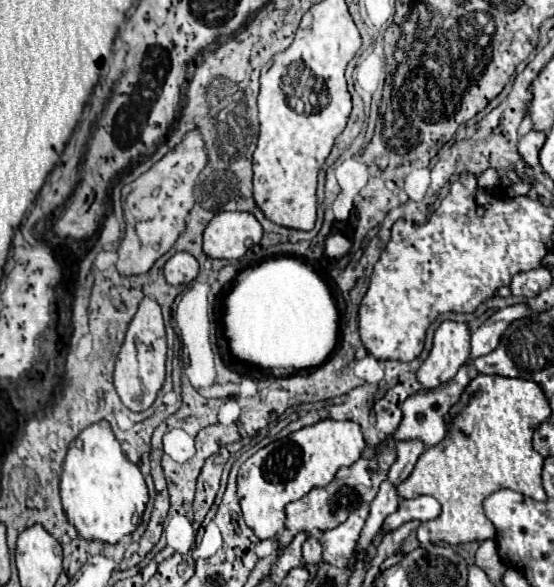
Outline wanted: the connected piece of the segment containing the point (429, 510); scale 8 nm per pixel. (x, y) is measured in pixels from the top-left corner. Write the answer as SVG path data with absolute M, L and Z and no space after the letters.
M420 495L414 499L402 499L398 505L398 511L386 517L386 521L382 525L382 533L392 531L392 529L396 529L402 523L412 521L412 519L419 519L422 522L436 519L440 515L441 509L440 503L430 495Z

